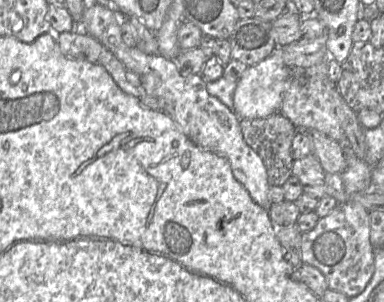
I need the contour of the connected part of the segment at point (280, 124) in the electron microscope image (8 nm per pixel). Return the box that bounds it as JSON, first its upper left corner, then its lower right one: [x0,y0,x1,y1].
[240,112,298,188]

